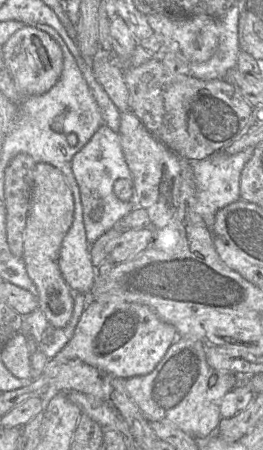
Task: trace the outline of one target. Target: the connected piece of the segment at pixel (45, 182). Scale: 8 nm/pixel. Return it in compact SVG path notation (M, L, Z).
M36 163L21 258L29 278L37 288L38 308L55 328L67 325L74 307L74 293L62 277L58 264L61 244L72 225L73 214L73 195L61 171L47 163Z

